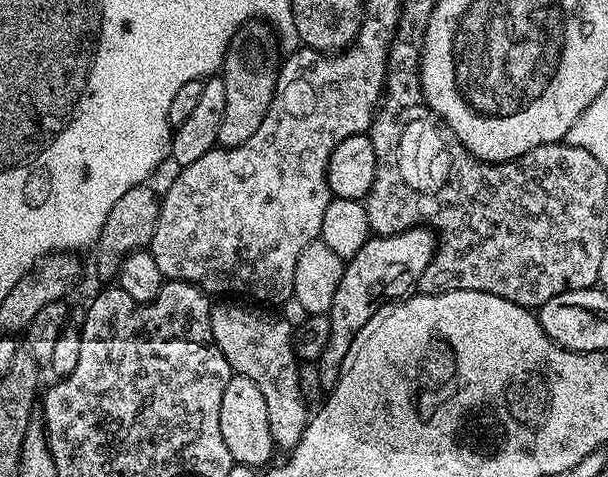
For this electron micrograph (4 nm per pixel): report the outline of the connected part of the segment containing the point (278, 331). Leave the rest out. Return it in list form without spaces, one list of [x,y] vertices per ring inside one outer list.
[[[248,304],[217,305],[209,311],[211,331],[219,351],[227,359],[234,374],[251,379],[267,403],[271,435],[278,450],[291,451],[299,443],[311,409],[305,406],[305,393],[301,390],[299,362],[293,350],[294,326],[284,316],[264,313],[261,309],[248,309]]]

